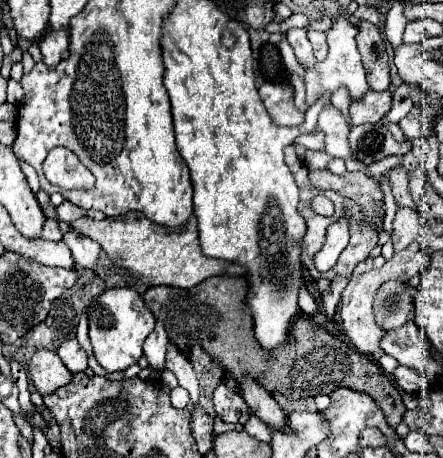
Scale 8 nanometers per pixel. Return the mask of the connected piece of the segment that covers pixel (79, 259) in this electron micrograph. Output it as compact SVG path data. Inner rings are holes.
M68 230L64 236L62 236L62 242L68 244L70 252L72 252L72 258L78 266L82 268L92 268L98 260L98 254L100 254L100 244L94 242L92 238L88 236L82 236L80 232L76 230Z

